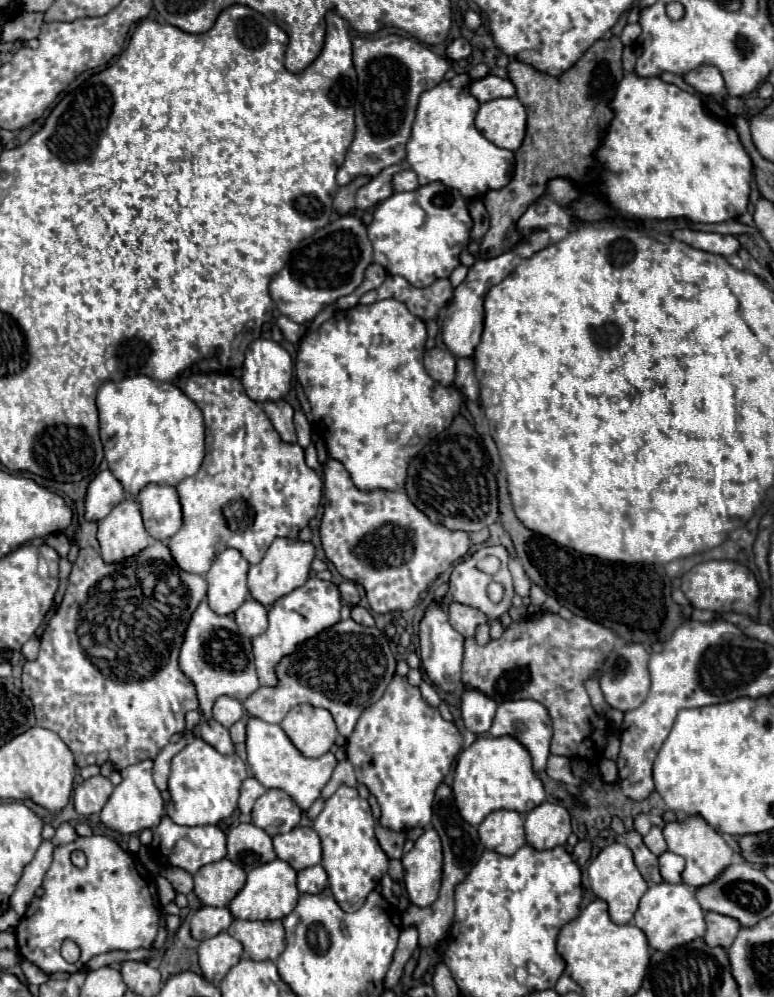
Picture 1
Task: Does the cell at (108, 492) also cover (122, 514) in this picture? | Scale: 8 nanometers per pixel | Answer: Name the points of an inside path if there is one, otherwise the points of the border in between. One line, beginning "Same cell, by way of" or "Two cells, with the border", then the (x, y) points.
Two cells, with the border (98, 522), (101, 519), (105, 519), (113, 510), (113, 507), (116, 507), (121, 501), (129, 497)

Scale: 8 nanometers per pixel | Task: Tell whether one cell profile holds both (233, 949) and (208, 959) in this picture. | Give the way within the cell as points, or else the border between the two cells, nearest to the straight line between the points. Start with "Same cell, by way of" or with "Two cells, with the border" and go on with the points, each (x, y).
Same cell, by way of (221, 956)

